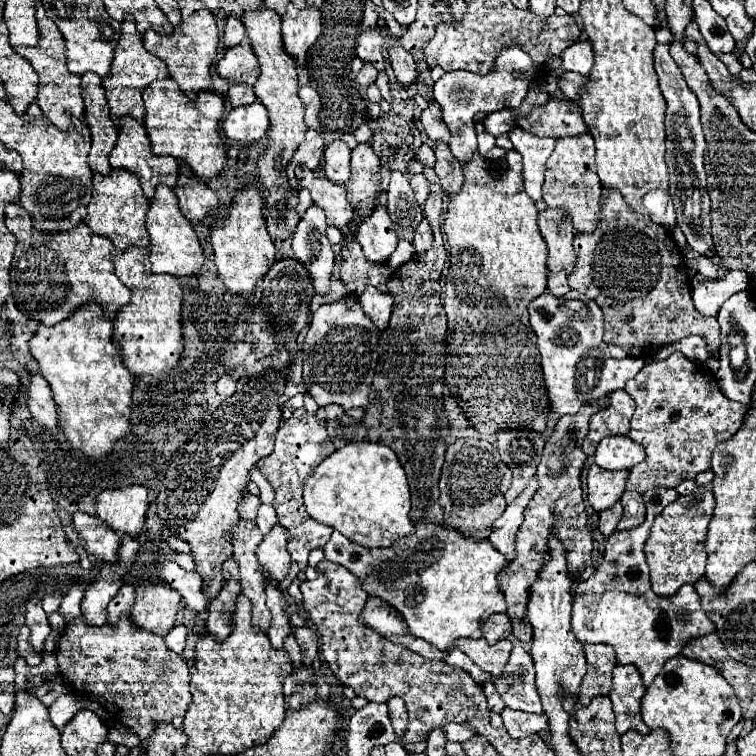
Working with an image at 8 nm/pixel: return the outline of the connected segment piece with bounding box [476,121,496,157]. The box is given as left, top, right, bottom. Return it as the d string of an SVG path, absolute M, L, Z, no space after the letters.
M480 121L476 123L476 133L478 133L478 153L480 153L482 157L486 157L486 153L488 153L492 147L496 147L496 139L494 139L490 133L484 131L484 127L482 127Z

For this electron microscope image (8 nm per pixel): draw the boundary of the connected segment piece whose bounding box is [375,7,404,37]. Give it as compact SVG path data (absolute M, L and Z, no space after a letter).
M376 7L375 10L378 16L385 20L386 26L389 28L390 32L396 37L402 37L404 29L400 27L400 24L394 19L392 14L380 7Z

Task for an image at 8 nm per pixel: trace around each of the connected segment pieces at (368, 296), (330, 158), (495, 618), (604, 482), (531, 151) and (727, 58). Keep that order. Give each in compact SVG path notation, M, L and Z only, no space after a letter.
M366 287L358 299L364 307L364 313L374 321L374 325L378 329L386 329L390 313L392 313L394 297L390 297L390 293L378 291L376 287Z
M342 139L326 147L324 173L334 183L344 183L350 179L350 147Z
M494 613L482 625L482 635L488 643L496 643L500 639L508 639L512 633L512 623L506 613Z
M596 465L588 469L588 503L594 511L610 509L624 493L628 471L608 471Z
M514 127L510 133L510 141L514 145L514 149L522 155L524 159L524 187L526 193L534 199L540 201L542 199L542 181L544 181L544 169L546 169L546 161L554 151L556 139L552 137L538 137L532 135L520 127Z
M724 53L724 55L718 55L722 59L722 63L726 65L726 69L732 73L732 75L738 75L742 71L742 63L738 59L736 53Z

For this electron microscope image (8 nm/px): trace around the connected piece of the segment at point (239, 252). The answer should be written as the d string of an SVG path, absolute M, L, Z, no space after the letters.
M246 185L244 191L234 195L234 203L230 207L230 215L212 231L212 247L214 247L214 263L218 269L218 277L228 289L228 293L240 297L250 297L254 287L268 273L274 263L274 243L266 231L266 223L262 217L262 195L254 185Z

